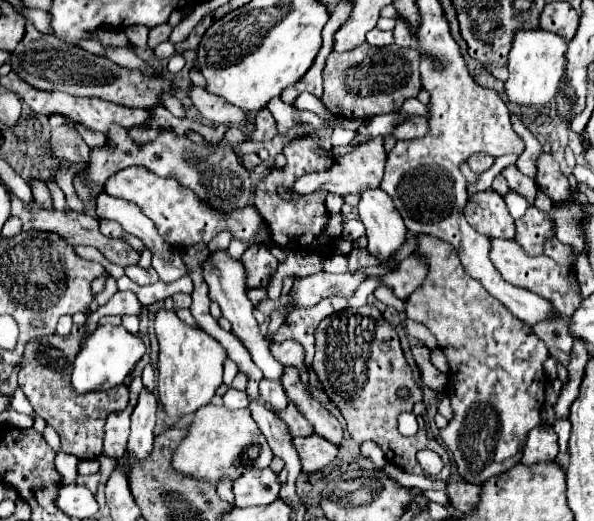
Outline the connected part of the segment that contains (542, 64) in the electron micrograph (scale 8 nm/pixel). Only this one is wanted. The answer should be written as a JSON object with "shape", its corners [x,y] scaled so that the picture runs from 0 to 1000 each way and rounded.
{"shape":[[[912,54],[875,58],[855,104],[859,146],[852,154],[852,188],[859,196],[869,196],[875,203],[892,203],[899,211],[919,207],[939,173],[946,138],[953,134],[953,119],[956,119],[953,92],[956,92],[956,81],[943,65],[933,65]]]}

